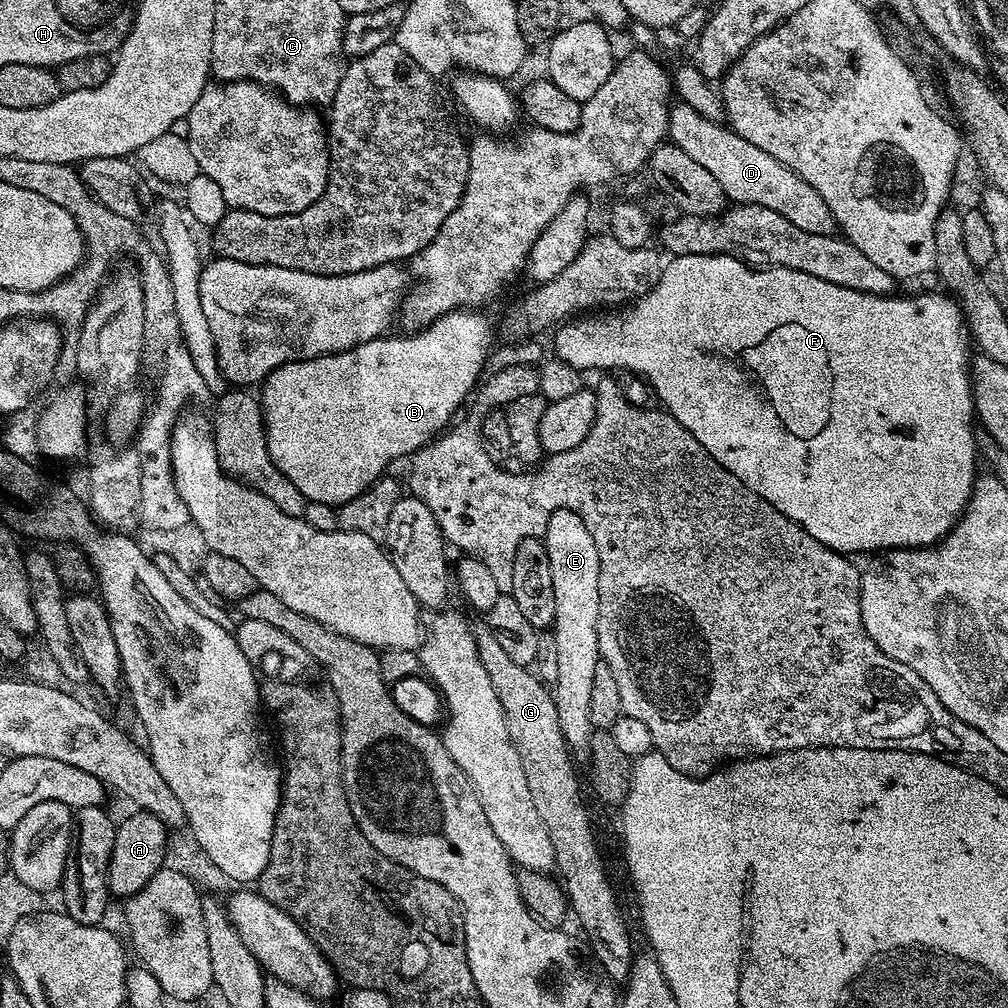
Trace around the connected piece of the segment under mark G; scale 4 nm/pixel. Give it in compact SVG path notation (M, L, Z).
M477 623L474 631L478 654L502 702L514 750L518 750L518 758L522 758L522 770L526 770L526 782L530 785L530 798L534 798L534 807L538 809L538 815L546 825L546 834L550 834L550 843L554 845L555 871L568 893L571 915L574 920L576 916L580 923L579 931L586 937L604 973L613 981L627 981L634 959L632 936L628 933L620 900L608 881L592 820L584 809L584 796L580 793L580 780L576 777L577 765L568 750L566 738L562 738L562 726L558 726L555 695L531 667L508 657L487 623Z

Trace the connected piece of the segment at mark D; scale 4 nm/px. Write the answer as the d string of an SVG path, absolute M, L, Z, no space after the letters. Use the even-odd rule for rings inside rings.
M676 102L671 105L668 114L667 139L682 150L686 150L686 154L690 154L690 158L694 158L694 162L699 162L705 170L710 170L710 175L722 186L729 201L736 204L766 206L766 210L774 210L782 214L786 222L794 222L794 226L798 226L798 230L806 230L806 234L830 236L837 231L838 225L834 214L830 214L830 206L822 202L822 194L818 194L818 190L811 188L802 177L794 174L786 165L780 164L778 158L770 158L766 150L758 150L754 142L746 142L746 138L732 131L731 127L707 121L702 114L696 113L690 106Z

